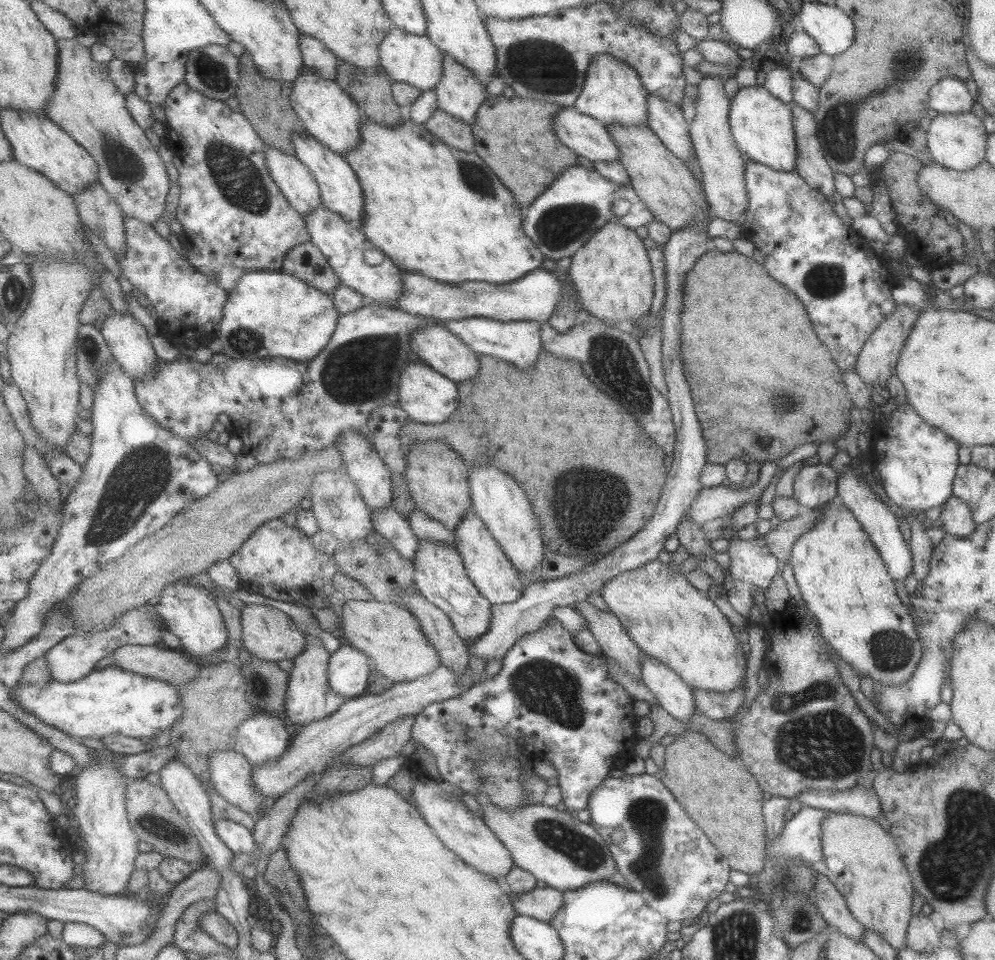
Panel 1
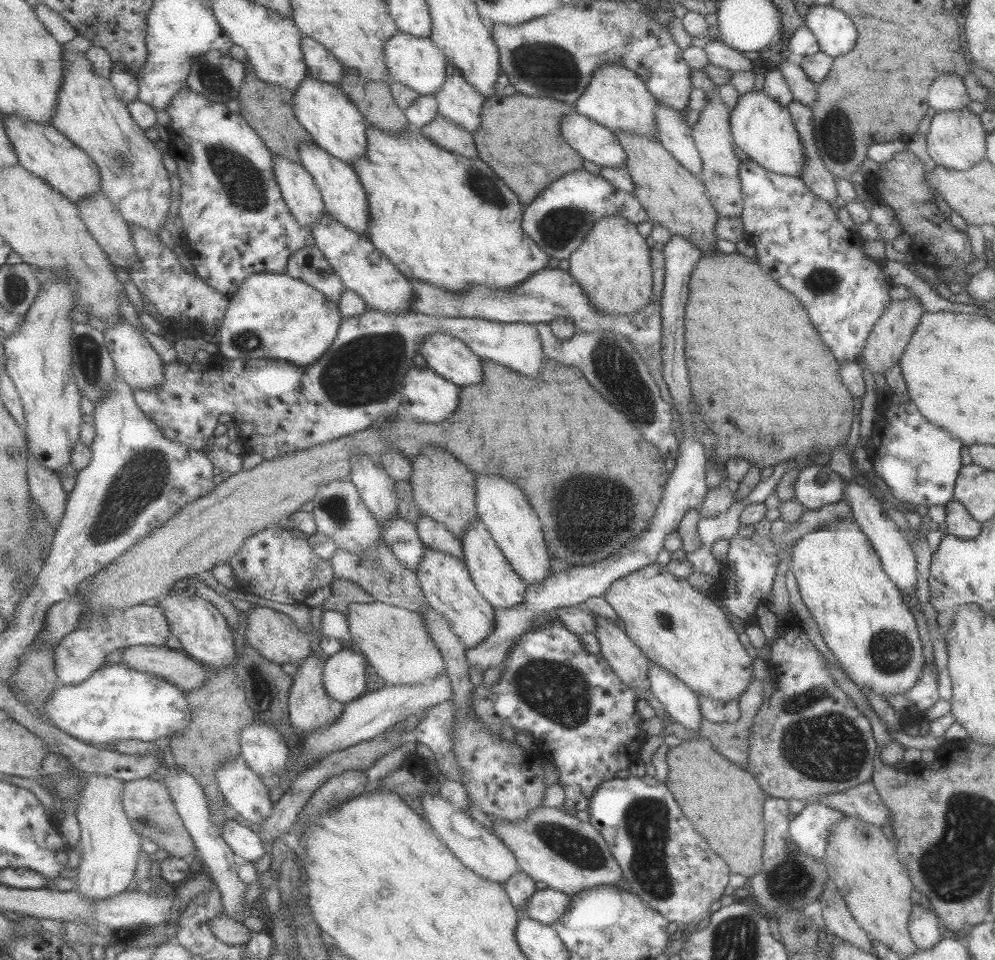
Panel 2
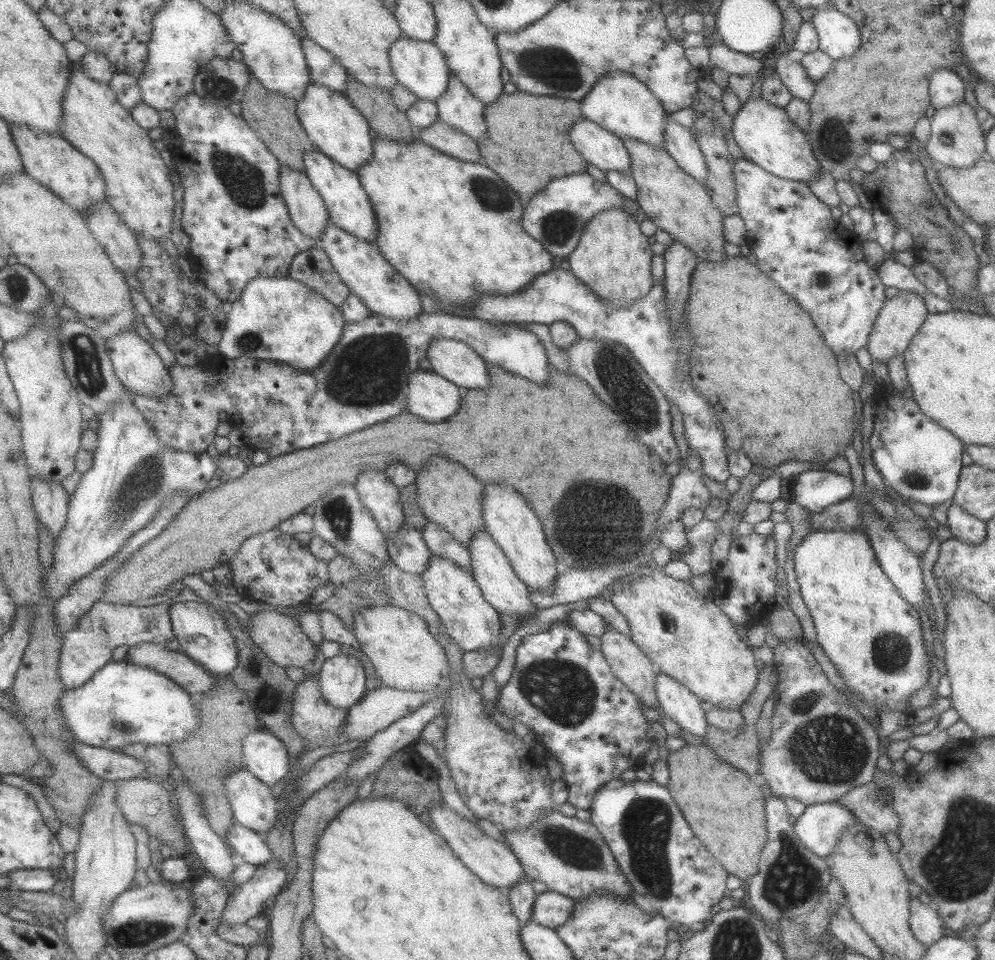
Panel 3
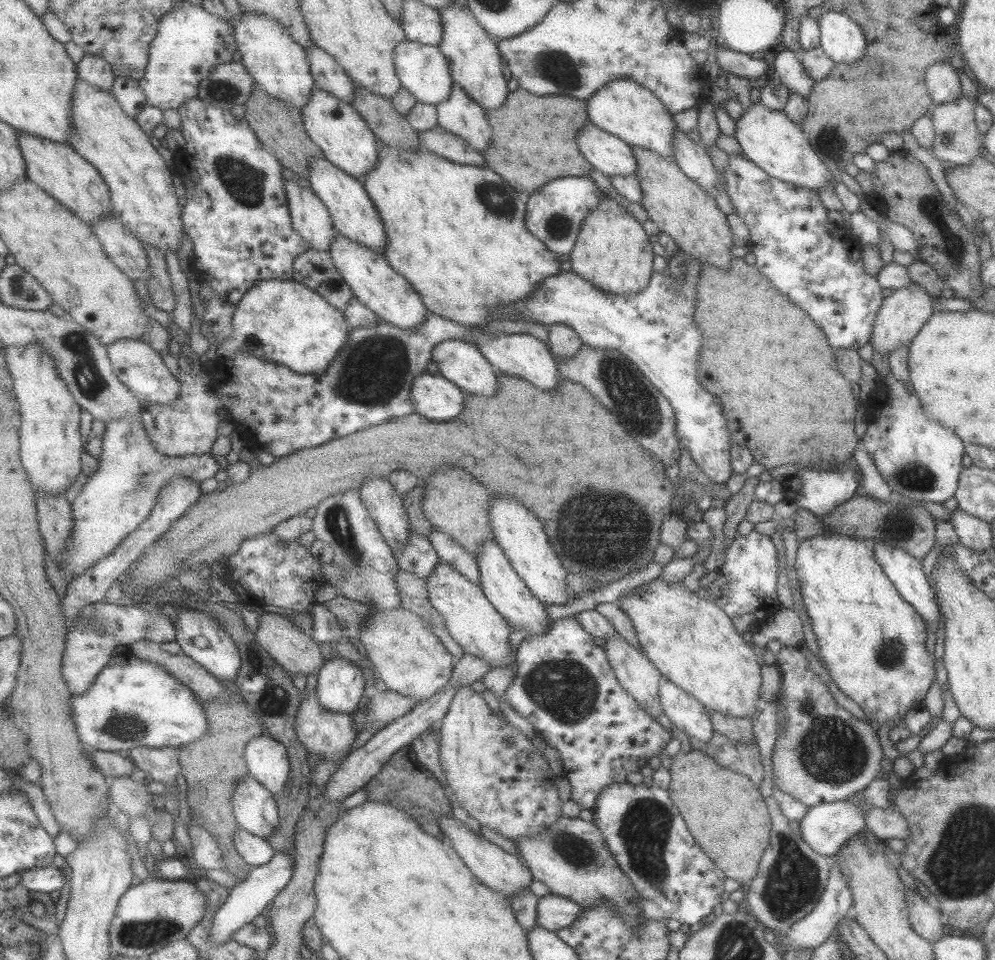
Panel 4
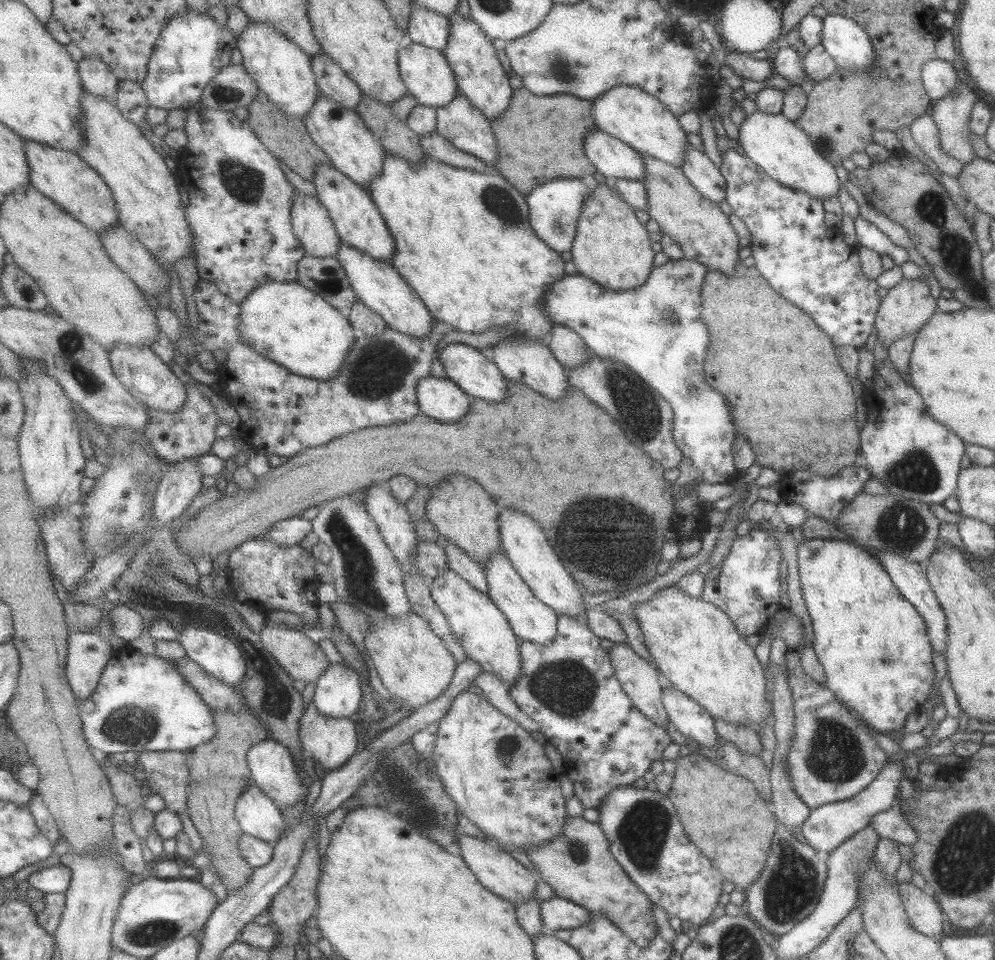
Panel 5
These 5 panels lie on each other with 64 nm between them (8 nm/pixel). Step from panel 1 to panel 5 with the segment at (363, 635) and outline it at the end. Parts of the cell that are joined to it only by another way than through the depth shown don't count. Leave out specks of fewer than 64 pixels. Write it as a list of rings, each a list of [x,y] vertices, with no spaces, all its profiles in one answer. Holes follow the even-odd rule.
[[[411,611],[401,618],[389,618],[383,628],[366,637],[367,650],[383,686],[391,696],[407,701],[412,709],[434,701],[452,683],[458,663],[446,642],[431,629],[425,618]]]

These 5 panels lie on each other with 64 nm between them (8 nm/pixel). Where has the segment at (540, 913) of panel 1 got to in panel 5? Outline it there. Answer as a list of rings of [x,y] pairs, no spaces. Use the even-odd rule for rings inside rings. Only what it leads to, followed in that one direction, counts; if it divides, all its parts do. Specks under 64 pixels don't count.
[[[552,897],[540,903],[544,926],[548,932],[577,928],[590,921],[592,912],[571,899]]]

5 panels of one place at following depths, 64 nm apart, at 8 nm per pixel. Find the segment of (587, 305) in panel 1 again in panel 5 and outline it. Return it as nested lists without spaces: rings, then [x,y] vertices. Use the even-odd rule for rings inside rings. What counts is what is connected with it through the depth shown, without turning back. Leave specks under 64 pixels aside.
[[[593,182],[590,185],[592,190],[584,200],[571,251],[577,273],[611,290],[638,288],[653,268],[654,252],[651,250],[649,232],[637,221],[633,208],[613,189],[610,182],[604,186]]]

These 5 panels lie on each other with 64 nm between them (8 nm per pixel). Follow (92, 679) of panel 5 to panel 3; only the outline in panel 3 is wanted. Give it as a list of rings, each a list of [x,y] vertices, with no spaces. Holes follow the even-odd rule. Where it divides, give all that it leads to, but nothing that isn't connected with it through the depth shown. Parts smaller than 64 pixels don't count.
[[[166,601],[155,606],[111,605],[101,602],[82,618],[78,629],[64,636],[61,654],[60,675],[67,689],[76,689],[91,680],[99,670],[112,662],[113,650],[126,645],[131,648],[142,642],[154,642],[165,645],[176,638],[172,617],[171,603]]]

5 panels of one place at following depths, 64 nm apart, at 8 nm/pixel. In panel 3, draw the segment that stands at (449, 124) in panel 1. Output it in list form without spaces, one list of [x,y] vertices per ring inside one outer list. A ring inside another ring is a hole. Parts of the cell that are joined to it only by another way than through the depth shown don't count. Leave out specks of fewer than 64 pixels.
[[[443,120],[421,130],[420,139],[433,146],[435,150],[466,160],[467,162],[483,162],[480,145],[465,132],[445,124]]]

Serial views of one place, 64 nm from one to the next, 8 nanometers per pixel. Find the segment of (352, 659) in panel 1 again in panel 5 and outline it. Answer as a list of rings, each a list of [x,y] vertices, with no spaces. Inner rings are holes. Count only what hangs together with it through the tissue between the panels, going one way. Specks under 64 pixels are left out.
[[[333,663],[317,680],[314,700],[325,716],[357,719],[363,699],[362,675],[350,666]]]

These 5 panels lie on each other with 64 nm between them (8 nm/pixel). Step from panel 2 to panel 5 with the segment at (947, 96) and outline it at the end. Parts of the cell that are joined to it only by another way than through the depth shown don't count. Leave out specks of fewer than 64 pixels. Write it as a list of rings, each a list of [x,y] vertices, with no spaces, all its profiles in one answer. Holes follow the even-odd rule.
[[[934,58],[921,69],[922,85],[932,102],[949,96],[958,83],[957,71],[950,62]]]

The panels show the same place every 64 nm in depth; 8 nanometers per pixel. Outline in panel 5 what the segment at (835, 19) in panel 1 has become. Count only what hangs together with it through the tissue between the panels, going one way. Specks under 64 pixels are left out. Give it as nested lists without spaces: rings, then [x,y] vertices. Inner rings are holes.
[[[827,13],[821,22],[819,44],[834,60],[836,68],[870,73],[874,52],[863,27],[846,16],[833,13]]]

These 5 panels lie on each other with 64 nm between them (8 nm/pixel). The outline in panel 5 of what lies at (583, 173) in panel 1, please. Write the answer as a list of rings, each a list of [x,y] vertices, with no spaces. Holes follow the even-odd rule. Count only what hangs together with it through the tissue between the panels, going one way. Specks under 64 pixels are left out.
[[[561,178],[537,186],[528,197],[533,230],[553,250],[571,252],[578,233],[580,213],[592,187],[589,179]]]

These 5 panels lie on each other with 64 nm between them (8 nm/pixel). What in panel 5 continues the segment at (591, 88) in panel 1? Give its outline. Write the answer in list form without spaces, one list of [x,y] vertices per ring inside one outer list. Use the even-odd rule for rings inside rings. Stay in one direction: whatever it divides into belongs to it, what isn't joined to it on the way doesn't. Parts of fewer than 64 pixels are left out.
[[[618,84],[593,99],[595,126],[633,147],[642,155],[658,158],[671,166],[681,168],[683,152],[689,146],[685,132],[680,128],[677,118],[667,111],[667,107],[654,96],[636,86]]]

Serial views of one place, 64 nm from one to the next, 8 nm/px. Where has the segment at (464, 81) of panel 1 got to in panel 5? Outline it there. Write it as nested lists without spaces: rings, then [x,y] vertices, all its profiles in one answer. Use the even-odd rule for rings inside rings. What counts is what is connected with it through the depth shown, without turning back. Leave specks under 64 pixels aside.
[[[460,90],[451,104],[438,108],[438,132],[445,138],[449,138],[459,150],[479,155],[479,158],[486,160],[490,172],[498,172],[499,144],[492,122],[479,110],[479,107],[473,106],[471,99],[467,98],[467,95]]]

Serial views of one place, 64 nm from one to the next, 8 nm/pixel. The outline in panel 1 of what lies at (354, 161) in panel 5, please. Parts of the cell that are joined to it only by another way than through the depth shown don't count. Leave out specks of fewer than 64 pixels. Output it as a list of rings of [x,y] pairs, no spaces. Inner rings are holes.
[[[305,65],[302,73],[294,80],[291,103],[299,120],[306,126],[306,132],[323,142],[333,152],[346,156],[351,150],[361,146],[363,124],[367,118],[351,94],[335,79],[323,78],[313,67]]]

